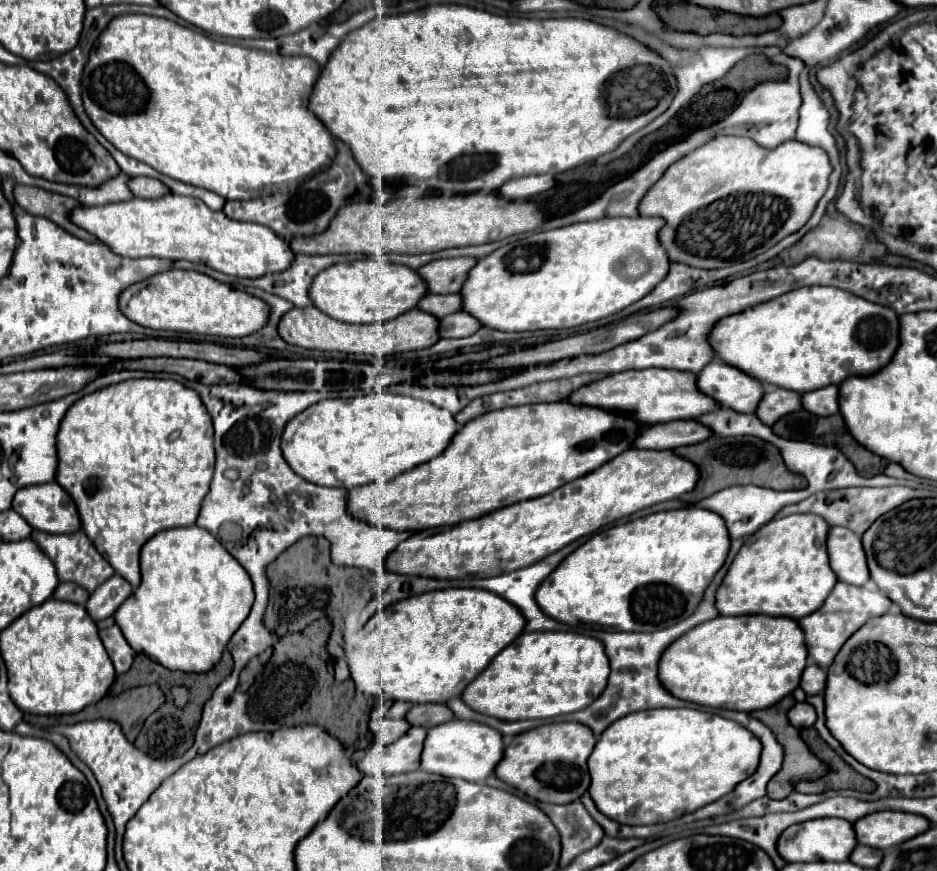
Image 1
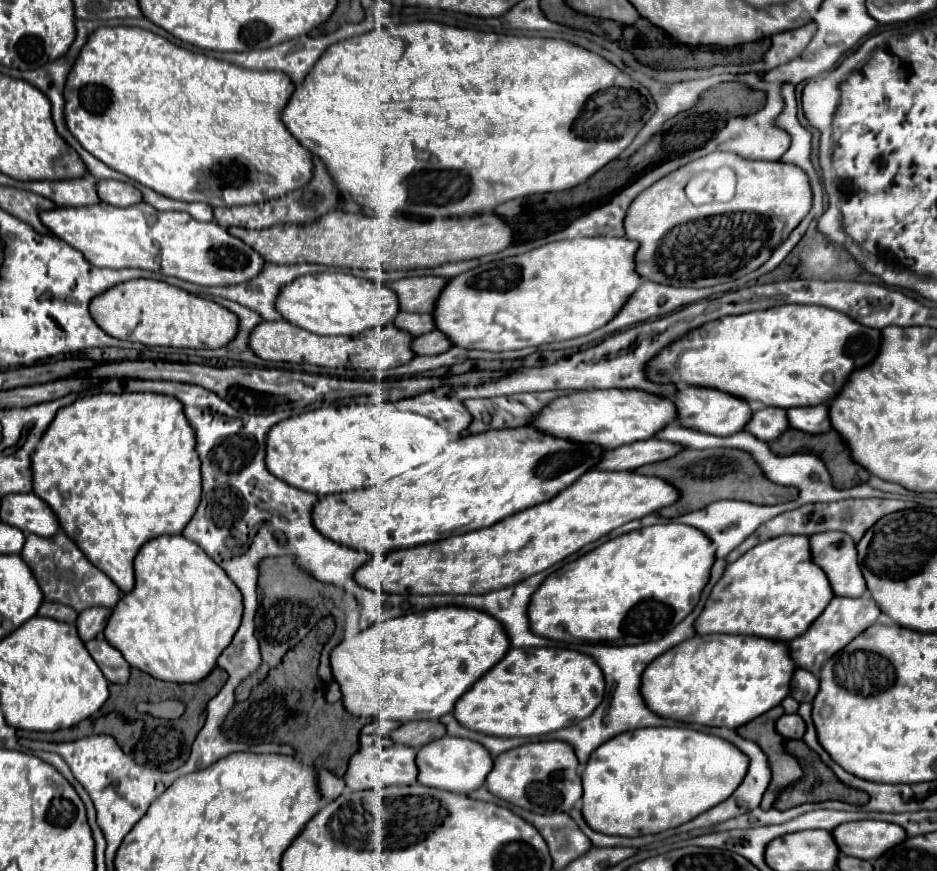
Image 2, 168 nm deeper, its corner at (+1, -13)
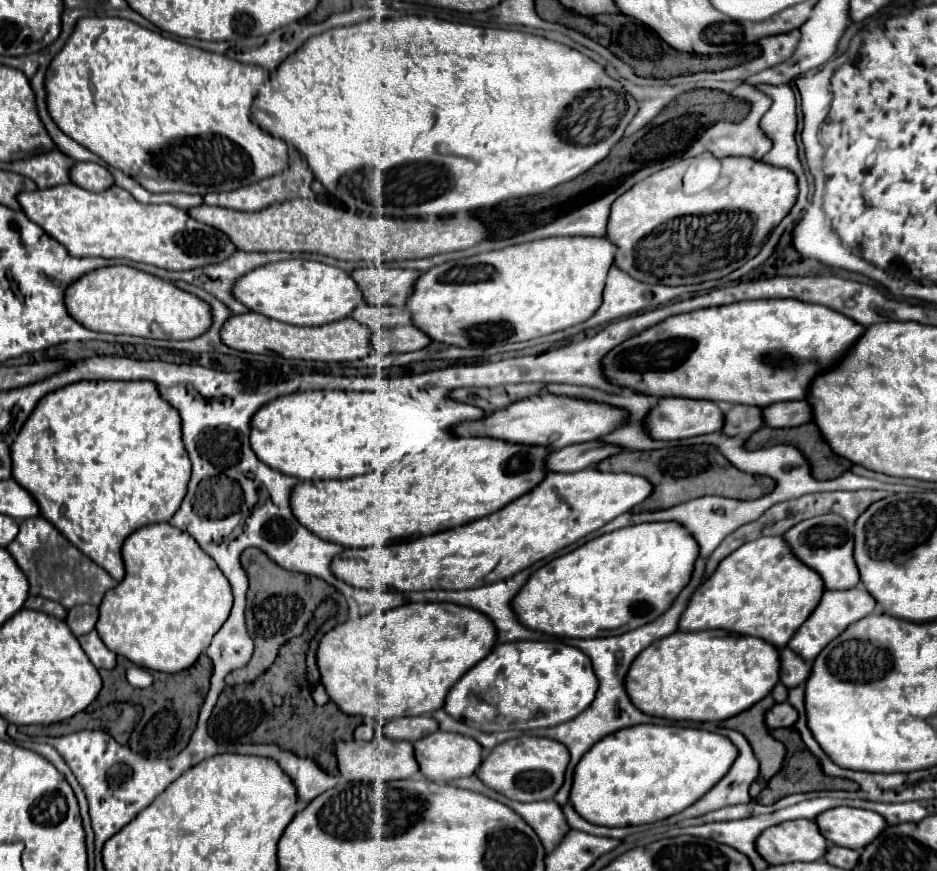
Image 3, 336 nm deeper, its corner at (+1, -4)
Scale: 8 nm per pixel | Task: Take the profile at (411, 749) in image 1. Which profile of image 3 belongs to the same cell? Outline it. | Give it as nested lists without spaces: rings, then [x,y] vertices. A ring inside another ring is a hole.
[[[376,737],[372,741],[336,741],[334,753],[338,759],[340,775],[346,781],[382,781],[388,779],[410,779],[418,771],[414,759],[414,747],[408,741],[392,741],[386,737]]]

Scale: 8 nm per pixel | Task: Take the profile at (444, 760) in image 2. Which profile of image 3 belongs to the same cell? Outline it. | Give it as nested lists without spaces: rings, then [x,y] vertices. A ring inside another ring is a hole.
[[[436,731],[414,743],[414,757],[420,765],[420,773],[426,779],[444,783],[444,781],[452,781],[452,779],[460,779],[460,777],[468,777],[468,775],[476,773],[476,769],[480,767],[480,761],[482,761],[482,747],[470,737],[464,737],[458,733]]]

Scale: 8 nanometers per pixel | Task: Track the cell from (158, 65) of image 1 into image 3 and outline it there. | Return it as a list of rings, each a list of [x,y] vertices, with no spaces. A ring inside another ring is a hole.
[[[82,17],[72,35],[68,37],[62,51],[52,59],[48,67],[48,75],[44,81],[46,87],[46,99],[48,99],[48,113],[52,115],[54,123],[64,131],[68,137],[72,137],[76,143],[88,147],[92,153],[96,153],[100,159],[104,159],[110,167],[120,169],[124,175],[136,179],[144,189],[152,193],[164,193],[164,191],[182,191],[182,193],[220,193],[220,191],[234,191],[240,187],[248,187],[264,177],[276,175],[288,165],[288,145],[280,139],[274,139],[266,135],[258,125],[250,121],[248,103],[250,97],[258,95],[268,81],[268,73],[262,67],[256,65],[244,65],[240,61],[232,61],[218,53],[206,53],[205,50],[178,43],[173,38],[162,37],[160,33],[154,33],[150,29],[144,29],[132,21],[116,19],[116,17]]]

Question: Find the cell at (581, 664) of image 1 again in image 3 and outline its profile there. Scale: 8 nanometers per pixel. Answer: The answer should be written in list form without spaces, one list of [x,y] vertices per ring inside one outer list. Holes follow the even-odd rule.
[[[516,641],[516,643],[498,643],[488,657],[484,657],[472,671],[462,675],[460,683],[452,687],[444,703],[444,711],[474,729],[494,733],[494,731],[530,731],[536,727],[554,727],[568,719],[574,719],[584,711],[598,691],[598,679],[592,671],[588,655],[580,649],[564,645],[560,641]]]

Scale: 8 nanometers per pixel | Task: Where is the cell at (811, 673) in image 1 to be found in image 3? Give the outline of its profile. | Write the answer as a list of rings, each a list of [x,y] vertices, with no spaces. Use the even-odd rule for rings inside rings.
[[[782,649],[780,651],[780,683],[784,683],[788,689],[804,685],[804,681],[810,675],[810,665],[800,659],[792,649]]]

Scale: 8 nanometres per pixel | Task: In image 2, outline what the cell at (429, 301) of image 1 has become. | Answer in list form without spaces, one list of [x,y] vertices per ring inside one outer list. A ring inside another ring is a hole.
[[[400,312],[394,320],[394,326],[410,332],[412,336],[422,336],[426,332],[436,330],[432,314],[412,314],[412,312]]]

